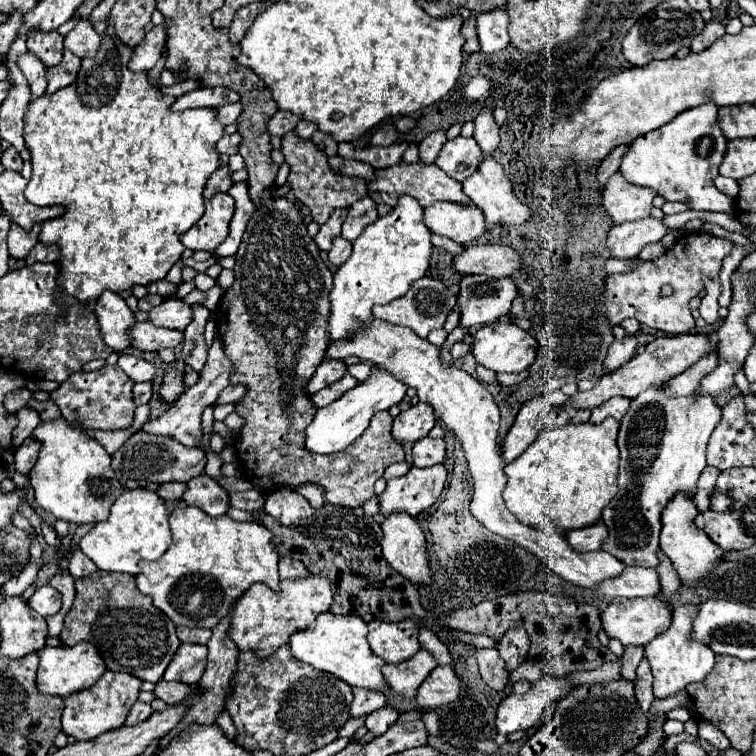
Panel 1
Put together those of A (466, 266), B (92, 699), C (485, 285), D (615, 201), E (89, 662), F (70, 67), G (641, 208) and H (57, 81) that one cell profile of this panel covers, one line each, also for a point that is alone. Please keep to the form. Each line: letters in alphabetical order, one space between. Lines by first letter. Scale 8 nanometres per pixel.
A
B
C
D G
E
F H

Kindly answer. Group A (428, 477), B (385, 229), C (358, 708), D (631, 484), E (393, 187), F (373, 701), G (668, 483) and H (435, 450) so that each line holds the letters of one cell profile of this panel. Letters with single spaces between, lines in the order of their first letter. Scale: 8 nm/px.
A
B
C F
D G
E
H

